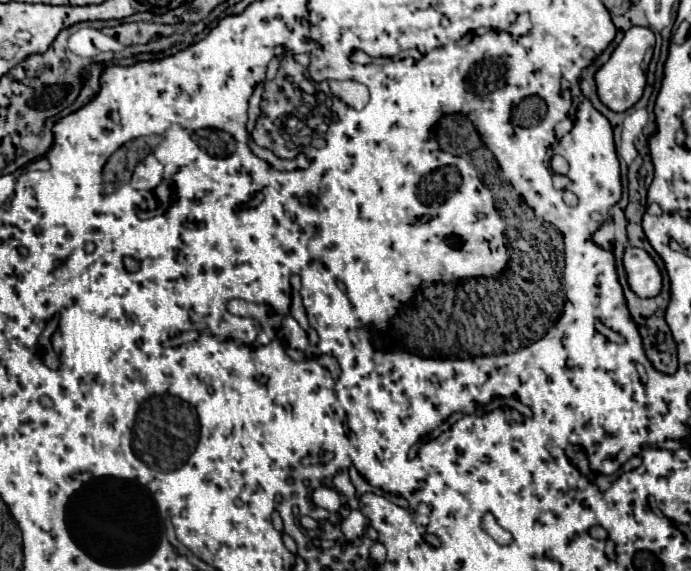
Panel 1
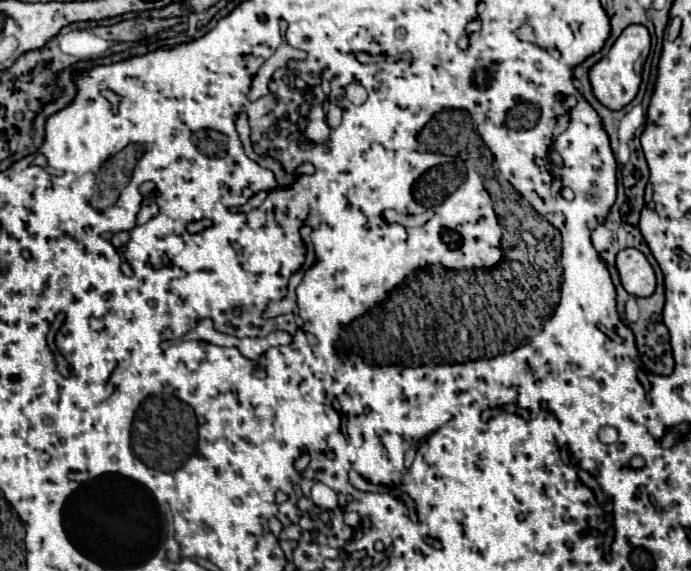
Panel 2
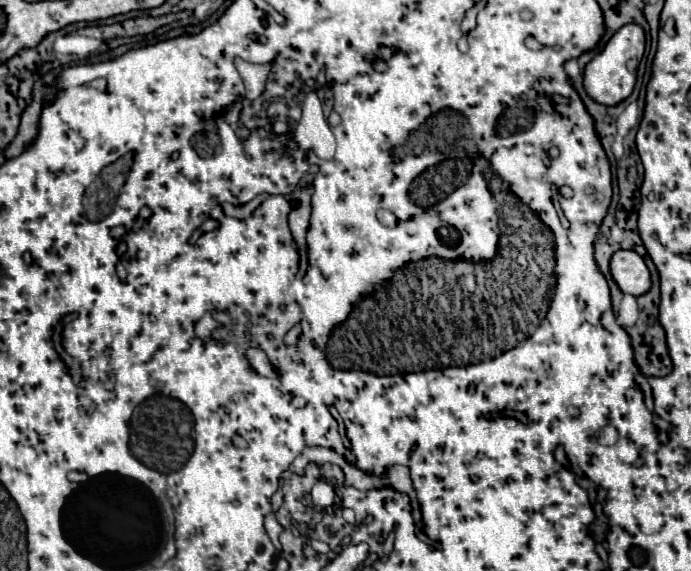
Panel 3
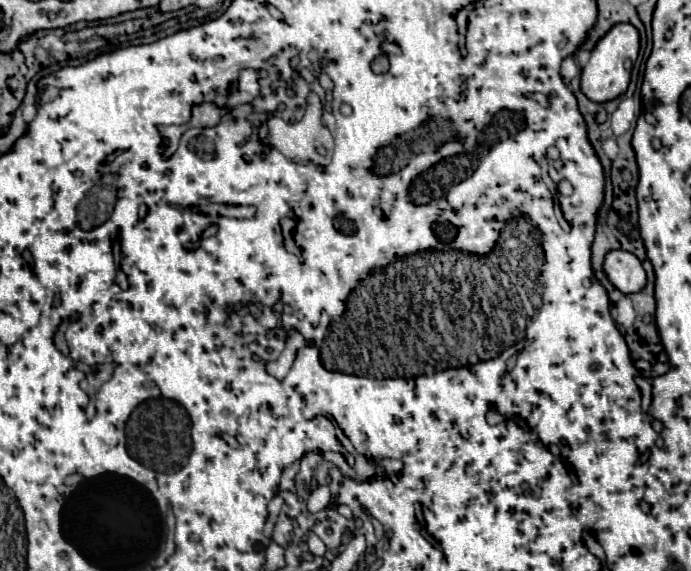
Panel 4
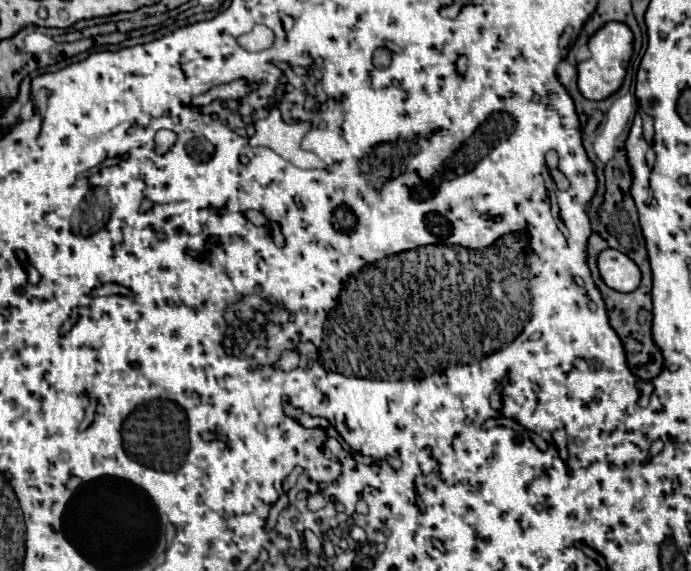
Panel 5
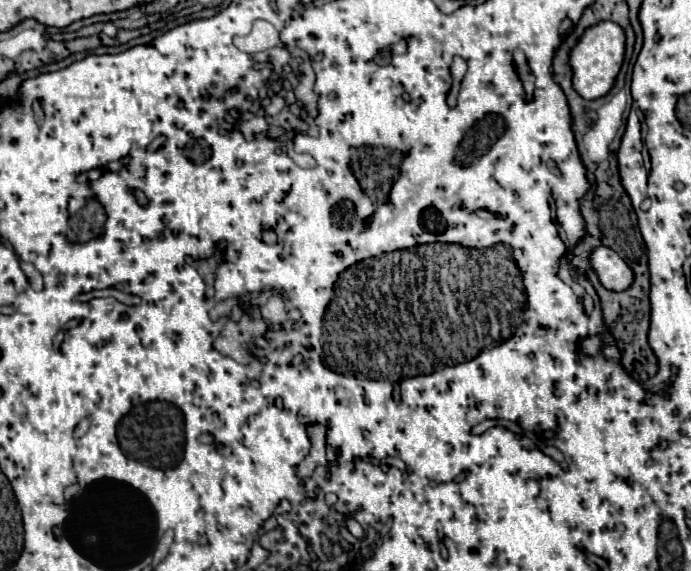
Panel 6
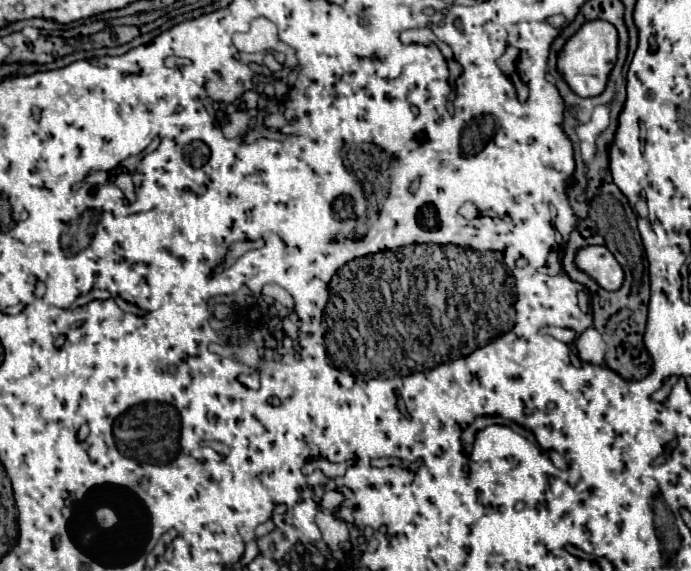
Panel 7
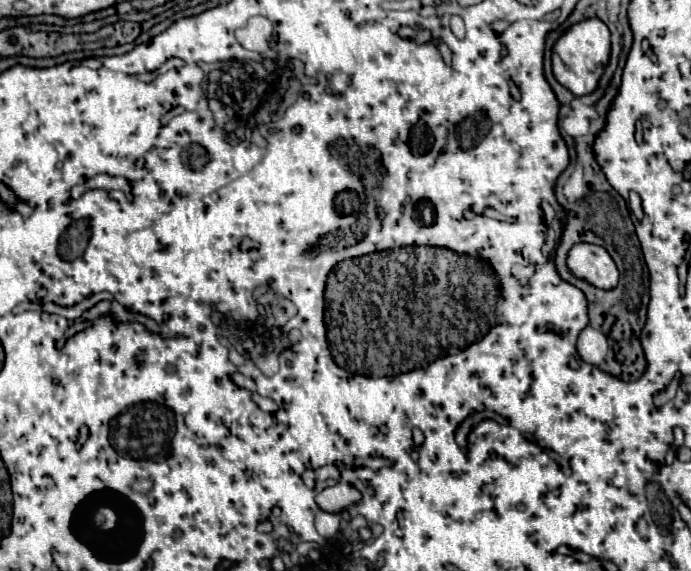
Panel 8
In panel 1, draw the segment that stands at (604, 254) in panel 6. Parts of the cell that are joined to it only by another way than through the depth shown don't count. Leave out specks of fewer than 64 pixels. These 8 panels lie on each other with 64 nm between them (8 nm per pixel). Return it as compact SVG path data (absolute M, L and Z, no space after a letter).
M626 248L624 268L628 274L630 288L640 298L654 298L662 290L662 272L652 256L642 248Z

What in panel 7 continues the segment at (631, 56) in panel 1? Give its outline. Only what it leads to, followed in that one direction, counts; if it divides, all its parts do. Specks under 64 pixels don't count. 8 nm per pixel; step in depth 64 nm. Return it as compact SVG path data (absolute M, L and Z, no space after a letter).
M592 20L592 24L584 24L584 28L580 28L580 32L576 32L566 42L564 50L558 56L558 70L578 96L592 98L604 92L616 58L618 58L618 32L614 24L608 24L606 20Z

